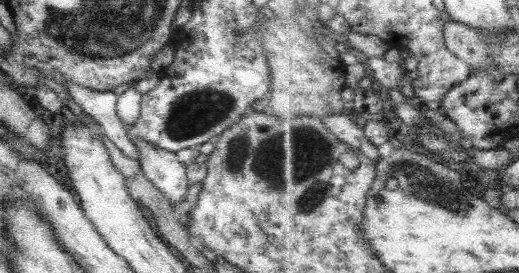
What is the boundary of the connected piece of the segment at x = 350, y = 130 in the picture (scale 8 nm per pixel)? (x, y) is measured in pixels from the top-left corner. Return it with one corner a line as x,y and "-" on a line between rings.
349,112
337,115
330,114
328,119
325,118
323,120
339,139
350,144
351,147
361,150
375,161
381,157
379,156
377,145
367,139
364,128
353,122
353,117

